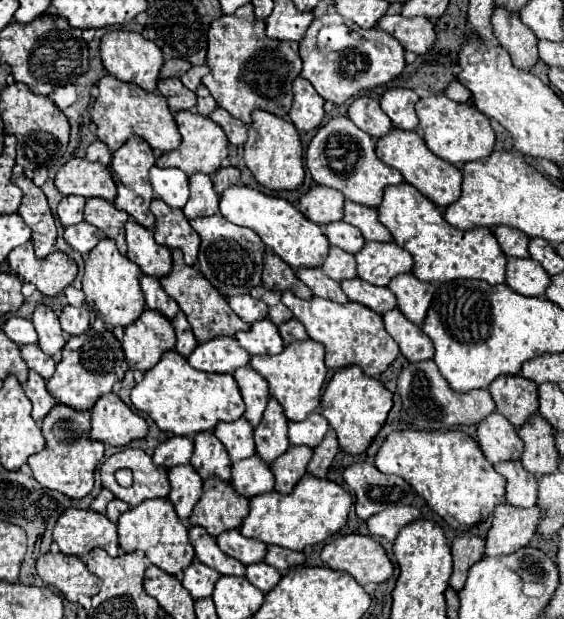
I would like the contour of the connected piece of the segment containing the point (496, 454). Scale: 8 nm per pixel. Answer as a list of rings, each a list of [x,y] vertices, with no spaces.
[[[498,412],[490,414],[490,418],[478,424],[476,440],[490,464],[498,464],[504,460],[520,460],[522,440],[516,432],[518,430],[510,426],[510,422],[506,422],[506,418],[502,418]]]

